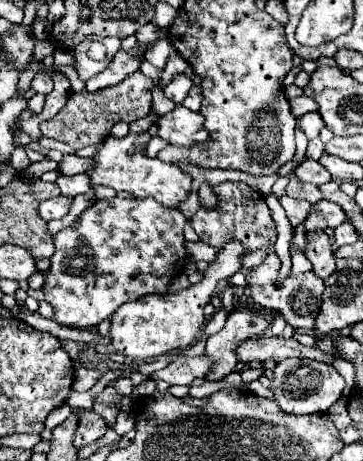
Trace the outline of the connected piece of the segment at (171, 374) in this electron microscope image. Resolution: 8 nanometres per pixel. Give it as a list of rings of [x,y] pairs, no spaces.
[[[207,355],[179,357],[173,363],[169,363],[165,369],[155,371],[151,377],[163,379],[171,385],[191,385],[195,379],[203,379],[211,367],[213,367],[213,361]]]

